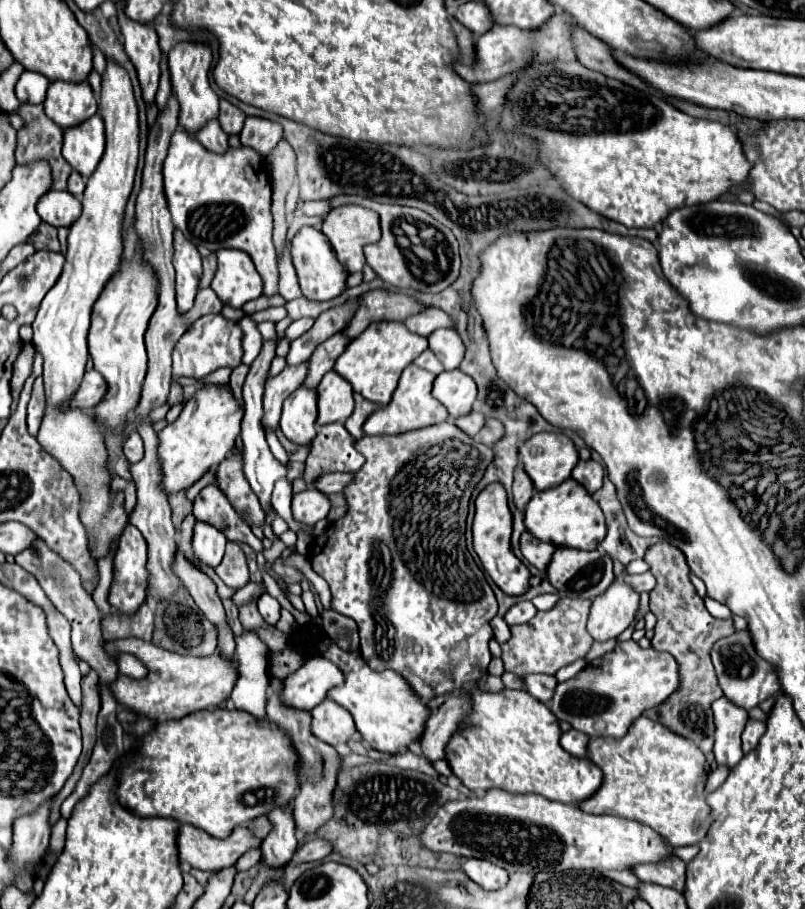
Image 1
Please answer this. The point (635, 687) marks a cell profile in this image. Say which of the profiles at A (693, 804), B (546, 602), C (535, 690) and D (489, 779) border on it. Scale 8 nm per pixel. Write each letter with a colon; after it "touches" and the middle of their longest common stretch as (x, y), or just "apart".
A: touches (619, 737)
B: apart
C: touches (554, 693)
D: touches (552, 712)

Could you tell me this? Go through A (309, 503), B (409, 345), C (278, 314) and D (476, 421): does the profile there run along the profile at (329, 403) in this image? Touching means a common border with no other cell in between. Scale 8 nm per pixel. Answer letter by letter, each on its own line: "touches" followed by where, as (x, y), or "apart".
A: apart
B: touches (344, 379)
C: apart
D: apart

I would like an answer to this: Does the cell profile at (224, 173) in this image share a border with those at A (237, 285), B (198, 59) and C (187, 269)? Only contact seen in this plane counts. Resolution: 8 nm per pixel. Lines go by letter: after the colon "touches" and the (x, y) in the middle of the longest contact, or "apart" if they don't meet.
A: touches (250, 259)
B: touches (186, 130)
C: touches (186, 236)

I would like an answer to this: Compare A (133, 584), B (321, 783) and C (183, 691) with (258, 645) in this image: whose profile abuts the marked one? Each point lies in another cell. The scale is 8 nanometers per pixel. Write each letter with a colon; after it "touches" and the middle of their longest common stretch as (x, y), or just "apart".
A: apart
B: touches (267, 695)
C: touches (236, 680)

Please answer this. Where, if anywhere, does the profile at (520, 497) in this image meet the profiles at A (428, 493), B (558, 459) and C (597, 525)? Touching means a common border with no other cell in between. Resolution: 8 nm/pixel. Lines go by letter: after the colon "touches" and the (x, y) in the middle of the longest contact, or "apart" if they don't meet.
A: apart
B: touches (529, 476)
C: touches (529, 499)

